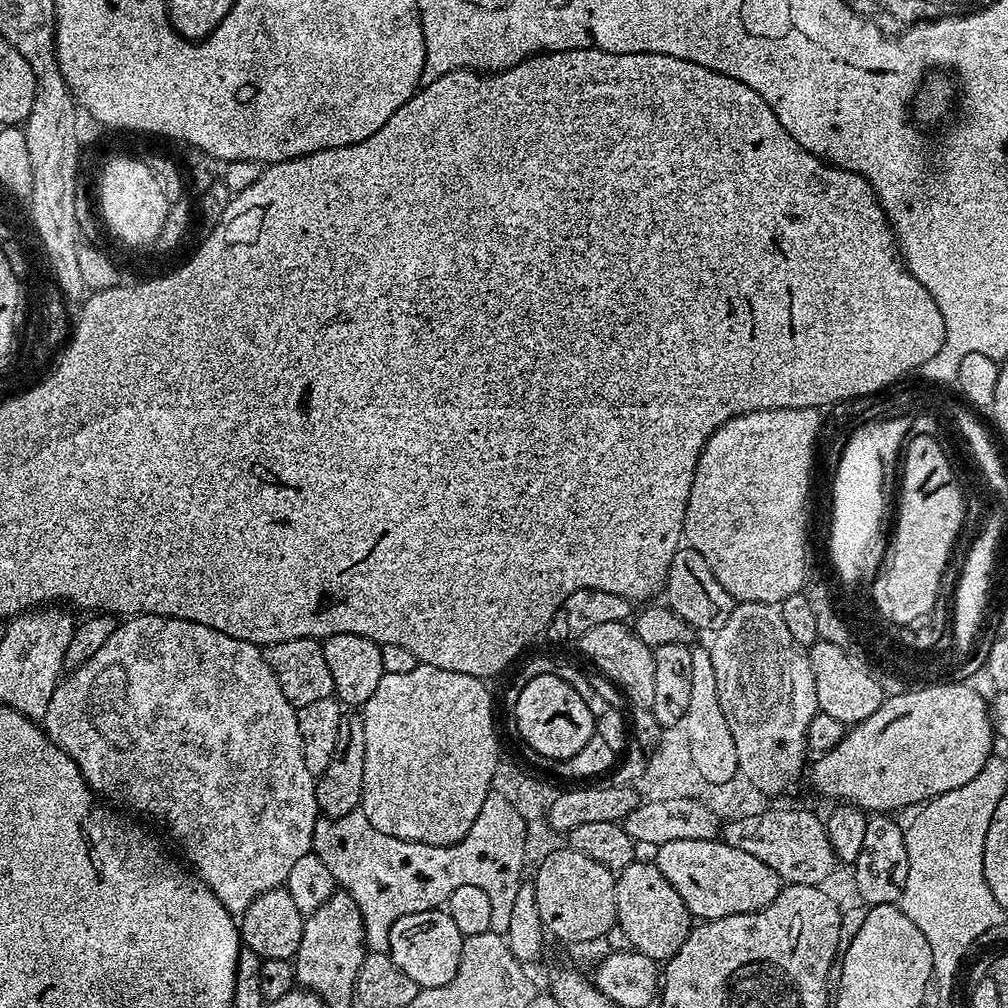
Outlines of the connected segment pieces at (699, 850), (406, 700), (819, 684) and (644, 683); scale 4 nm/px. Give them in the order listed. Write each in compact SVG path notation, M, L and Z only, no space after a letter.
M723 839L702 841L672 841L660 846L655 864L662 874L666 874L666 882L678 890L682 902L686 902L689 912L693 917L701 921L717 920L726 918L730 914L746 914L747 912L757 912L760 908L765 908L774 898L778 898L782 887L782 881L766 862L758 862L754 854L746 854L746 850L734 850L734 846L725 844Z
M417 663L414 670L407 674L384 674L382 682L370 694L370 698L362 705L362 719L365 726L365 766L363 767L362 792L359 807L370 818L370 826L374 830L382 830L382 834L390 834L390 838L402 838L406 842L422 842L430 846L450 846L457 844L474 826L474 818L482 810L482 802L486 802L492 789L495 768L502 761L500 740L496 737L496 724L492 721L492 696L483 679L470 674L458 674L454 670L442 670L438 666Z
M819 639L807 649L810 666L814 670L814 690L818 690L818 706L820 711L830 714L830 718L838 718L845 726L861 724L874 710L884 705L886 688L876 681L875 676L864 667L857 657L850 655L842 646L834 646L834 642Z
M620 620L593 622L586 634L578 637L580 652L588 660L593 660L614 683L620 684L624 696L632 708L654 706L654 649L646 646L638 638L635 627L623 624Z

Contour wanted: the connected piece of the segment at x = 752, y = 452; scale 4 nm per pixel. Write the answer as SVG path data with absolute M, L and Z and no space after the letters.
M754 410L750 414L742 414L726 421L714 432L706 442L702 454L694 470L694 486L690 486L690 502L686 504L684 519L684 535L687 547L698 550L702 558L706 558L710 570L714 570L714 578L726 586L732 599L737 602L762 602L763 604L783 604L795 592L801 591L808 578L809 550L806 548L807 538L804 536L804 499L808 488L809 457L812 452L813 432L816 432L816 415L812 412L768 412Z

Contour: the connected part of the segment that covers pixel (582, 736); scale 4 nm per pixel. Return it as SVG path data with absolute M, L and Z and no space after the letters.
M538 674L538 678L530 678L530 682L515 694L516 728L521 738L549 762L578 754L578 750L582 750L582 746L596 735L594 714L590 714L590 706L582 702L582 694L578 694L570 682L562 682L562 678L554 674Z

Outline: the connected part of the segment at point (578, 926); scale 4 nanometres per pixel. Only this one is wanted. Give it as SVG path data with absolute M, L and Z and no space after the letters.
M562 846L540 862L535 872L538 913L549 937L557 936L568 944L607 937L616 924L616 876L611 870L598 866L586 854Z

